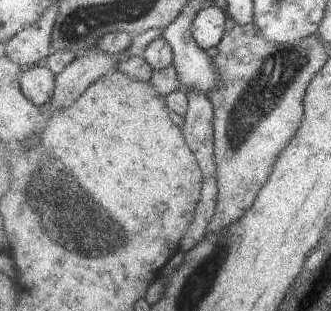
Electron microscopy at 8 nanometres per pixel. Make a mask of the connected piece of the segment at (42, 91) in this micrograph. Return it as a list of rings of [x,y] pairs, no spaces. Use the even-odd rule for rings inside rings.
[[[47,65],[32,66],[20,73],[20,84],[27,99],[35,105],[45,105],[52,102],[56,91],[56,74]]]

